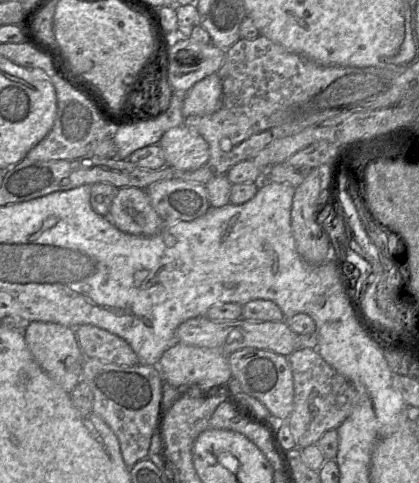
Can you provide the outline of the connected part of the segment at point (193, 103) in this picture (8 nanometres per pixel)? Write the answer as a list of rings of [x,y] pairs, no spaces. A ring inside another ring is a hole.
[[[213,73],[195,83],[184,95],[182,113],[190,115],[209,115],[222,106],[222,84],[217,73]]]

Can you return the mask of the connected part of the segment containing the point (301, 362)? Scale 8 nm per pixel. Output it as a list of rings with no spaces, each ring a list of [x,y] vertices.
[[[297,349],[287,359],[293,376],[294,407],[286,422],[296,448],[303,449],[317,444],[325,432],[337,429],[358,404],[359,393],[351,380],[336,372],[315,350]]]

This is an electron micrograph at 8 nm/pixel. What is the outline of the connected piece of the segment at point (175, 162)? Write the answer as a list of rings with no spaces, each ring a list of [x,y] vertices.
[[[182,124],[167,130],[159,141],[166,166],[190,171],[203,166],[209,159],[207,141],[194,129]]]

